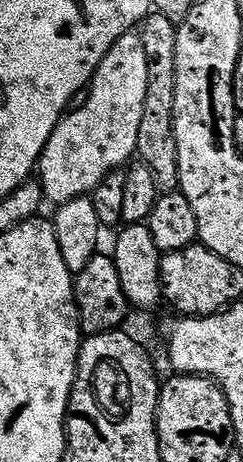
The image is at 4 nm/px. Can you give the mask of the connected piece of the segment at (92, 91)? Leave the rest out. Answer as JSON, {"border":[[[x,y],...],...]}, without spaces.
{"border":[[[127,33],[119,37],[107,57],[103,57],[87,88],[85,104],[78,111],[70,110],[52,131],[48,141],[53,147],[44,146],[49,151],[49,159],[53,159],[53,167],[45,171],[45,175],[49,175],[45,183],[49,183],[49,191],[57,195],[52,206],[82,198],[104,177],[105,171],[121,167],[129,158],[134,158],[150,89],[149,61],[142,36]]]}

